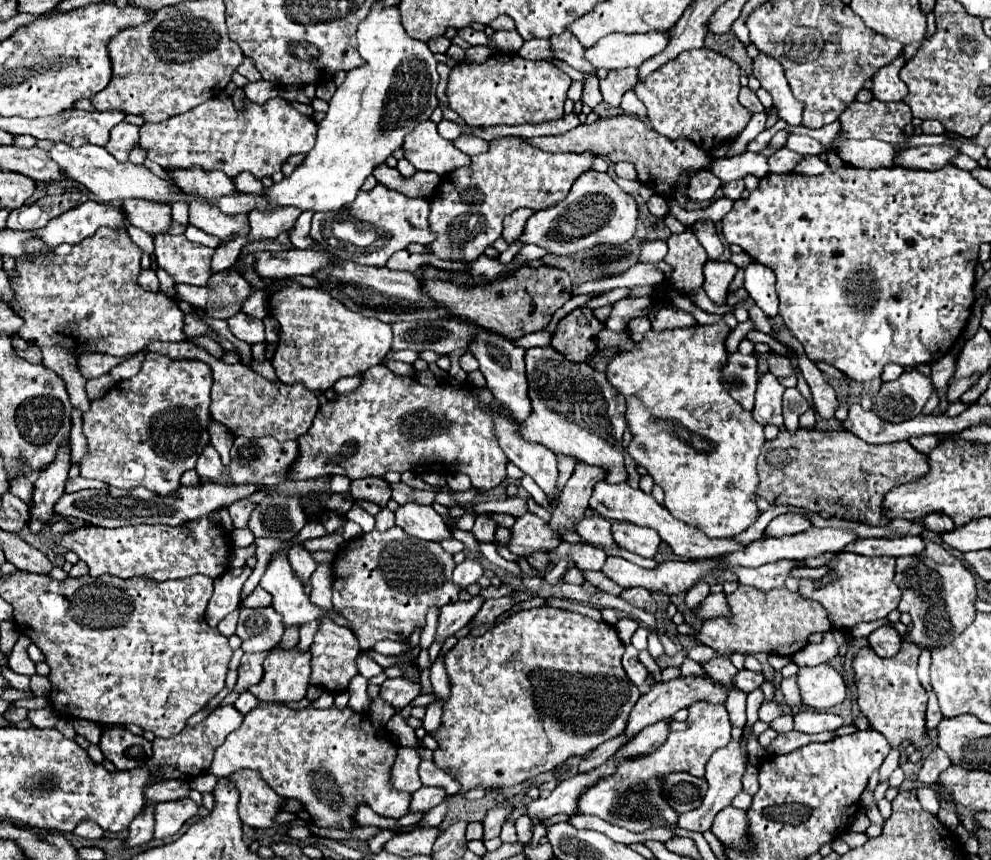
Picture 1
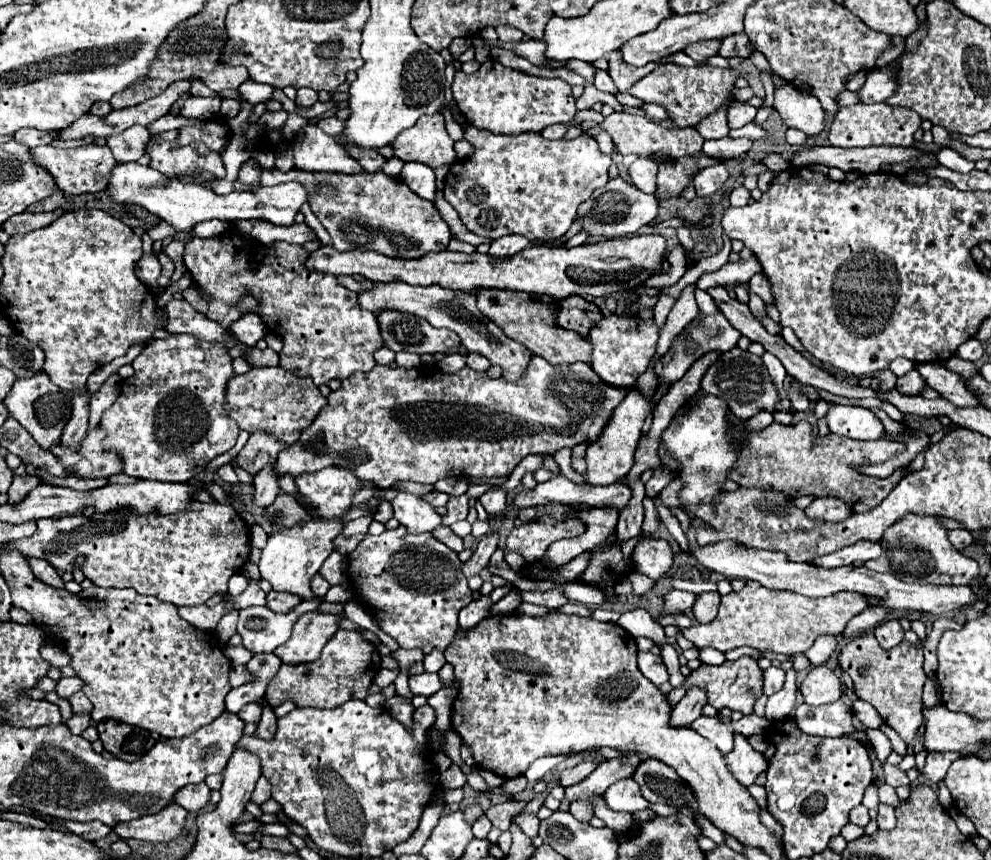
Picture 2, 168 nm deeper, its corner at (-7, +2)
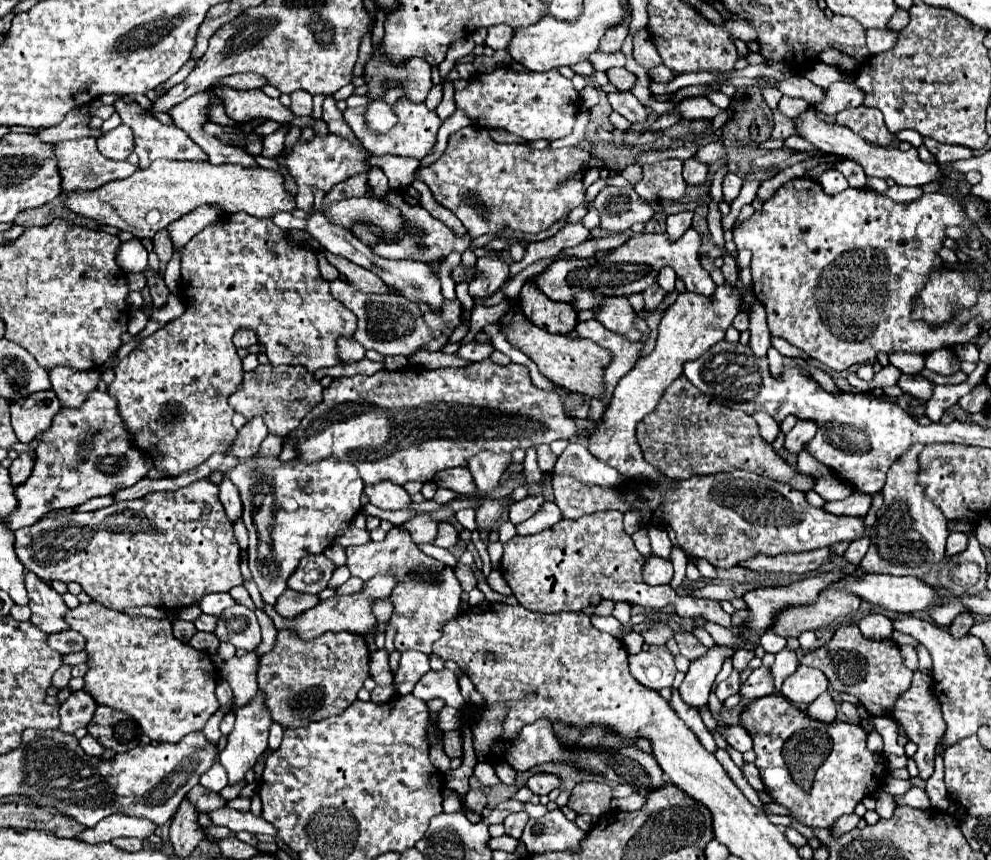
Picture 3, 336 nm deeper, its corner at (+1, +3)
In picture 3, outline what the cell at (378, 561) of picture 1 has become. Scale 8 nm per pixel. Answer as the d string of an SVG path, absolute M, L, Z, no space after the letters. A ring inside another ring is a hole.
M401 525L387 531L387 537L379 543L369 541L359 547L347 547L347 569L363 581L369 581L373 575L393 575L397 579L397 587L389 597L393 603L389 625L397 631L395 649L401 653L411 649L431 653L433 643L441 637L441 627L453 619L453 615L459 615L463 589L453 569L425 555Z

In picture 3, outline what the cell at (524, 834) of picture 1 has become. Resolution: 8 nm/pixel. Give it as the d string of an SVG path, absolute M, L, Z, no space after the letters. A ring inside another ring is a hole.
M519 811L519 813L511 813L511 815L507 815L507 819L503 821L503 825L505 825L505 833L511 835L511 837L515 837L515 839L519 839L527 821L529 821L529 815L527 815L525 811Z

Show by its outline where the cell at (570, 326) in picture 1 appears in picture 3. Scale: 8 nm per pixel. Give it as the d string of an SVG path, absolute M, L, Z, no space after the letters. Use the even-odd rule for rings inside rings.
M531 281L523 285L519 301L523 315L549 333L571 333L577 325L577 311L571 303L551 301Z

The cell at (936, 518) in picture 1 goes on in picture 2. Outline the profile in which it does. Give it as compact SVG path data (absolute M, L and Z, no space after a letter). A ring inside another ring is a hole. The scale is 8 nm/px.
M949 530L949 540L957 550L963 550L973 544L973 538L967 530Z

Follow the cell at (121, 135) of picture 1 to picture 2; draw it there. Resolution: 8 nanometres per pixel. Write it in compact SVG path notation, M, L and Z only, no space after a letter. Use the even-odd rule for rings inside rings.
M145 126L127 128L121 134L113 134L107 138L107 146L111 148L117 162L135 162L145 154L145 144L151 134Z

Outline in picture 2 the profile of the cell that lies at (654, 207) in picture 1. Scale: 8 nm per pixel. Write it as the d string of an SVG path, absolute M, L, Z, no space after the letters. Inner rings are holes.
M637 158L631 166L629 166L629 176L633 180L633 184L647 192L647 194L653 194L653 188L655 188L655 176L657 176L657 164L655 160L649 160L649 158Z

